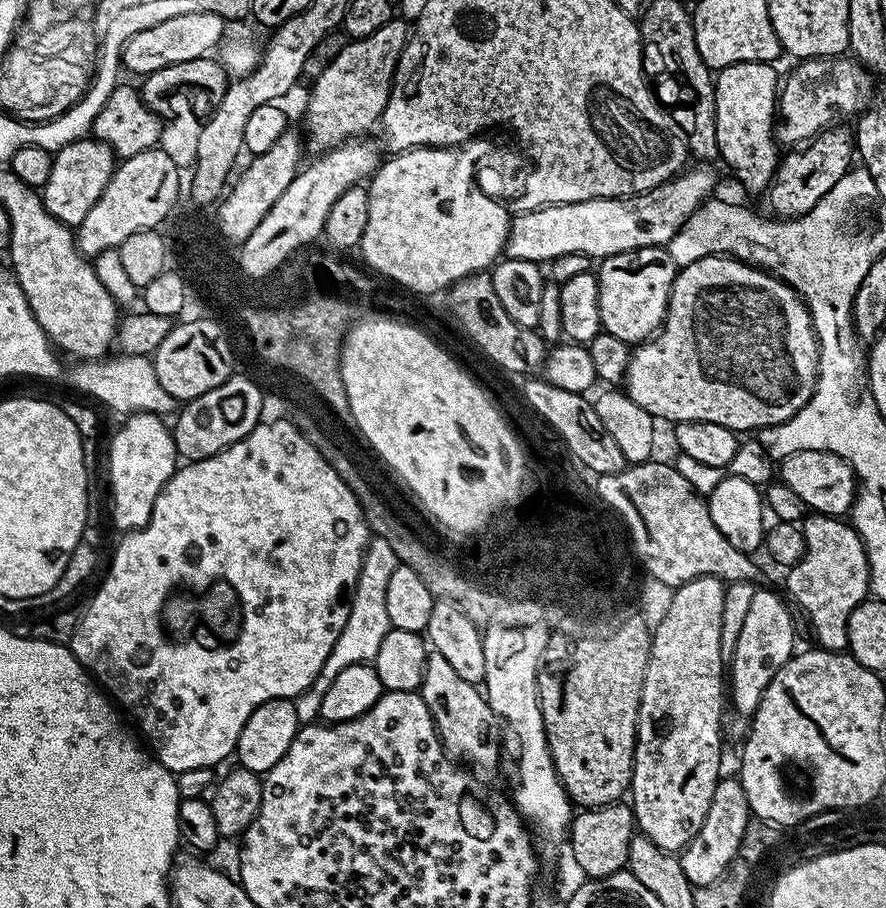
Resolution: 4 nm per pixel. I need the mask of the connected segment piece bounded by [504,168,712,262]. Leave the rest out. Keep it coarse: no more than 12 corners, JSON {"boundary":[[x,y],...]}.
{"boundary":[[681,171],[635,196],[511,217],[510,260],[667,246],[712,188]]}

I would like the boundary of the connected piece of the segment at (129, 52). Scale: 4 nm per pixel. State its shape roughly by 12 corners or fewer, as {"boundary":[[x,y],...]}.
{"boundary":[[216,12],[152,22],[122,44],[125,69],[209,55],[223,41]]}

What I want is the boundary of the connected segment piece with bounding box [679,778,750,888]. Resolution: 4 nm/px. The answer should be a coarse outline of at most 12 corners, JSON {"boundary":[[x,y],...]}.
{"boundary":[[739,779],[716,781],[710,810],[679,853],[696,888],[724,875],[750,830]]}

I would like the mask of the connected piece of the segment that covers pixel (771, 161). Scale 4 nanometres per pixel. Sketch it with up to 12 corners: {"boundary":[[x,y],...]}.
{"boundary":[[771,63],[715,73],[720,160],[748,192],[778,167]]}

